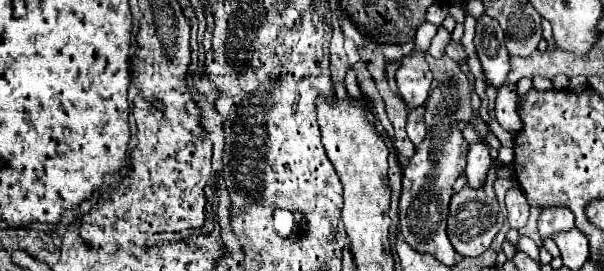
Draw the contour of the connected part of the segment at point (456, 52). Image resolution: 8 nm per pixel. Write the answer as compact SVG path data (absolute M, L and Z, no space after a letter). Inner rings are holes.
M450 41L450 43L446 45L446 55L448 55L450 59L454 59L456 63L466 61L466 51L462 49L462 43L460 43L460 41Z

